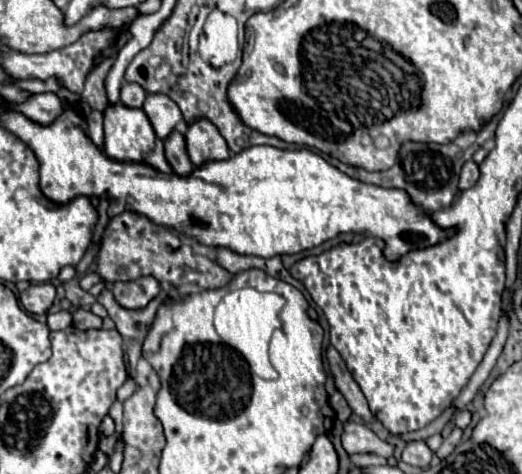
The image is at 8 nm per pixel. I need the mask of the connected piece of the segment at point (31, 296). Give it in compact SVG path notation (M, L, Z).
M31 284L25 292L19 294L23 308L31 314L47 314L55 300L55 286L53 284Z

